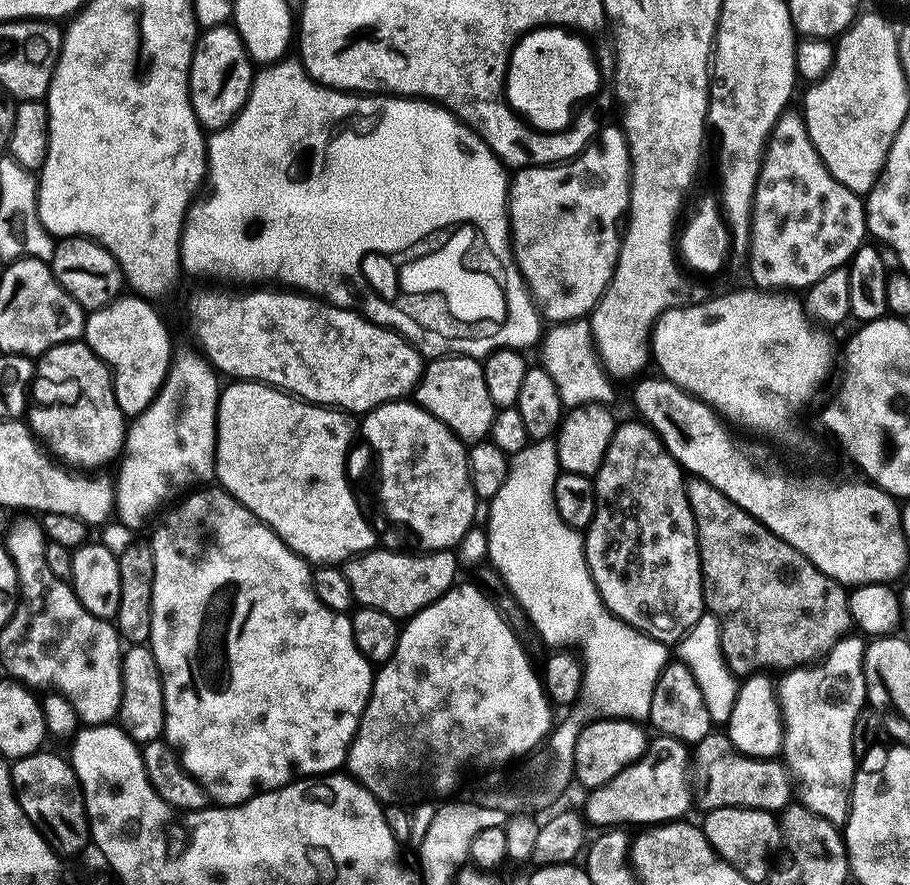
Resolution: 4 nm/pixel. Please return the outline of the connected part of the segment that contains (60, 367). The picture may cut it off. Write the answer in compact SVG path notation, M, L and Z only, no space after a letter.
M83 342L59 344L35 361L26 423L57 461L76 470L113 463L124 450L126 417L114 398L112 374Z

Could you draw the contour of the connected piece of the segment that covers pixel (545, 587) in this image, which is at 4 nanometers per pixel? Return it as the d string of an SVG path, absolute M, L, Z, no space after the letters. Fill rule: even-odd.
M555 439L532 440L525 448L518 450L518 454L510 457L508 462L508 473L506 474L506 482L502 482L502 490L498 490L498 494L494 494L494 498L487 501L488 508L488 524L486 523L486 531L488 534L488 560L491 567L500 573L500 577L506 582L506 586L514 594L514 598L520 604L520 608L528 616L528 621L532 623L533 629L541 641L545 640L548 644L553 644L556 650L576 650L579 659L582 661L583 667L583 684L580 686L580 694L578 703L571 709L572 720L576 726L583 725L585 722L591 722L597 718L607 718L609 720L635 720L644 722L648 720L650 714L650 698L654 698L654 686L658 682L658 678L662 674L664 665L669 663L670 652L669 645L658 642L654 638L650 638L645 632L639 632L637 628L632 628L626 622L622 622L609 612L608 608L602 602L602 598L596 589L596 583L592 580L592 575L588 569L586 562L586 554L584 553L584 538L577 529L571 528L566 522L562 522L562 518L558 514L558 510L554 506L554 482L560 477L562 469L558 462L558 450L556 449Z

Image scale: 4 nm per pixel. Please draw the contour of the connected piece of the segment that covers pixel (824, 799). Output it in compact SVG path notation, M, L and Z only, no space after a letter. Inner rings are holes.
M849 634L823 660L785 671L780 684L778 680L780 715L784 722L782 763L796 783L794 792L799 803L835 826L848 822L852 783L858 771L852 739L854 722L868 698L864 681L865 647L863 635Z

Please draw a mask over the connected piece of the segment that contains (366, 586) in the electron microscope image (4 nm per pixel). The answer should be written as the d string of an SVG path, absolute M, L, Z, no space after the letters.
M404 550L380 551L361 552L342 565L346 582L350 582L350 590L359 607L382 610L382 614L397 618L411 618L445 596L457 583L458 556L455 551L425 551L423 554L409 554Z

